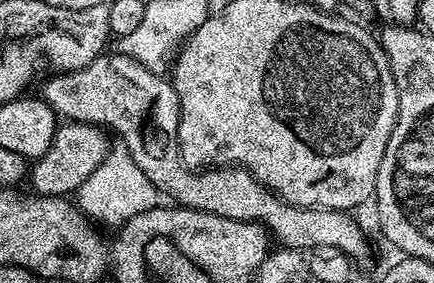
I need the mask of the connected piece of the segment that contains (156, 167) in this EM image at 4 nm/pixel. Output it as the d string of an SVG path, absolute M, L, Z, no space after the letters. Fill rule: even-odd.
M102 53L85 68L50 74L50 79L39 91L40 98L51 105L62 120L100 125L114 136L117 134L121 138L118 140L131 153L135 165L147 173L147 181L154 183L162 196L170 195L174 204L215 213L219 217L231 217L231 221L257 223L276 242L278 239L277 243L282 248L311 250L313 247L330 247L354 261L361 261L365 255L365 235L357 228L352 214L322 207L291 205L254 179L245 167L217 165L198 171L186 167L174 148L165 147L164 141L157 136L161 103L173 105L177 101L172 82L164 74L144 67L139 60L120 53L109 54Z

